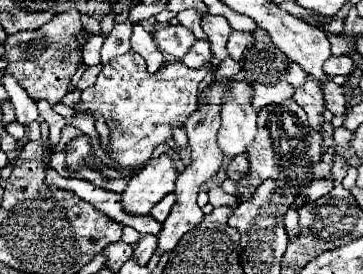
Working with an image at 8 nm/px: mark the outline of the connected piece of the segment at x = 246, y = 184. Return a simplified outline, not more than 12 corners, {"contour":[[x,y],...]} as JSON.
{"contour":[[293,99],[259,111],[243,199],[265,179],[309,179],[323,137]]}

